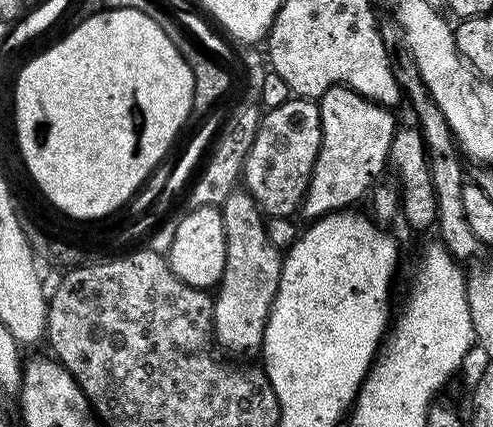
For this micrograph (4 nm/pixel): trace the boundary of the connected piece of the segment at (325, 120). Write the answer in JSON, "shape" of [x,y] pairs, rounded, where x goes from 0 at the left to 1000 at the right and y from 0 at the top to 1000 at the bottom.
{"shape":[[[677,199],[643,230],[649,260],[649,354],[633,391],[621,461],[613,471],[611,506],[643,513],[708,492],[734,459],[761,440],[767,412],[785,403],[795,326],[803,309],[799,274],[789,253],[751,237],[714,213],[704,199]]]}

